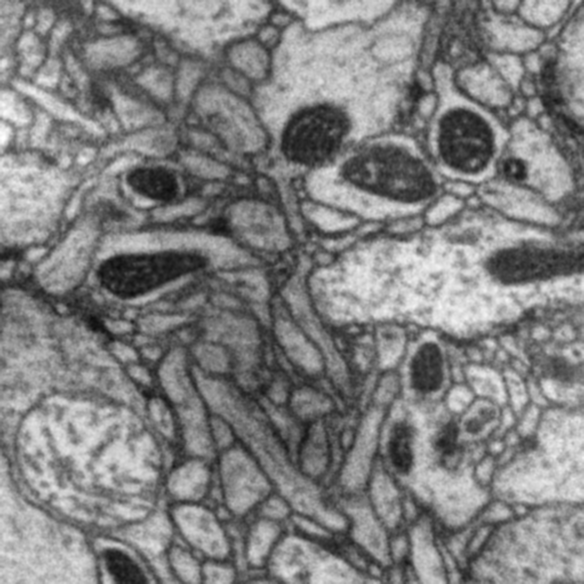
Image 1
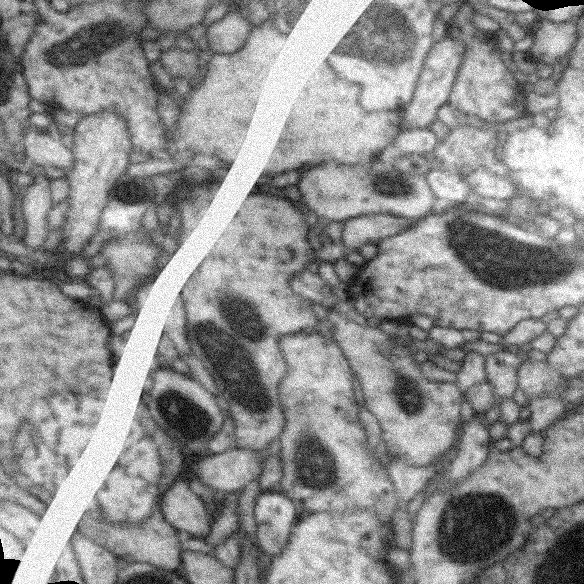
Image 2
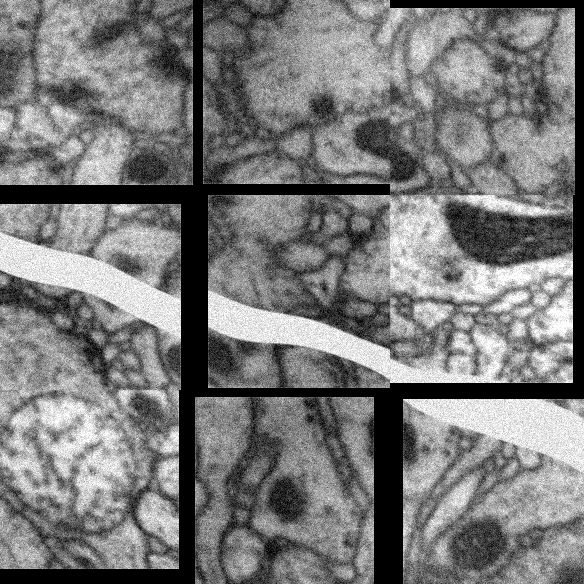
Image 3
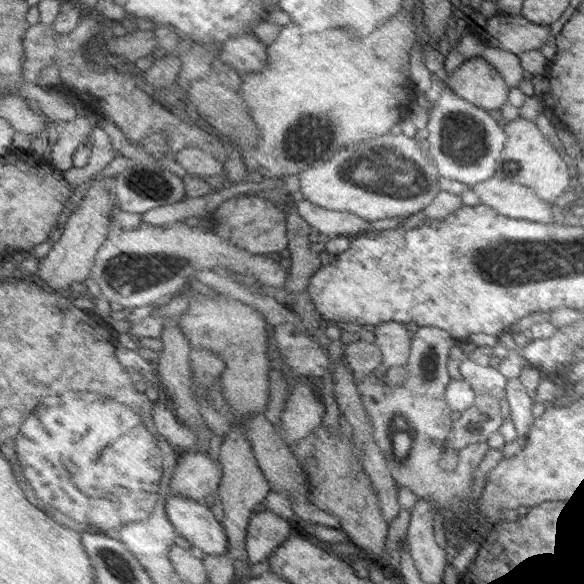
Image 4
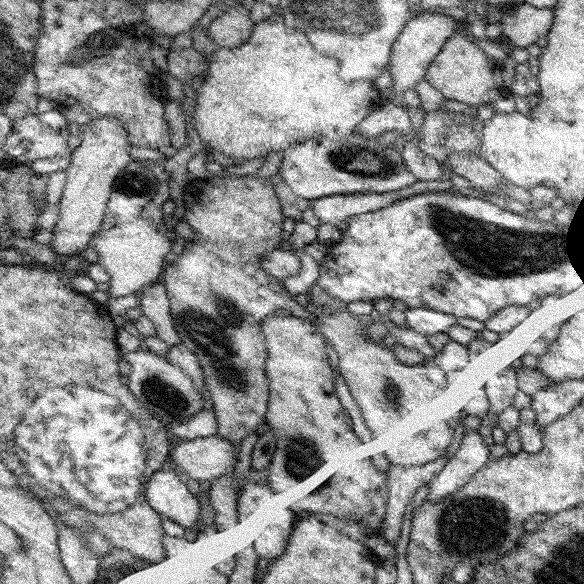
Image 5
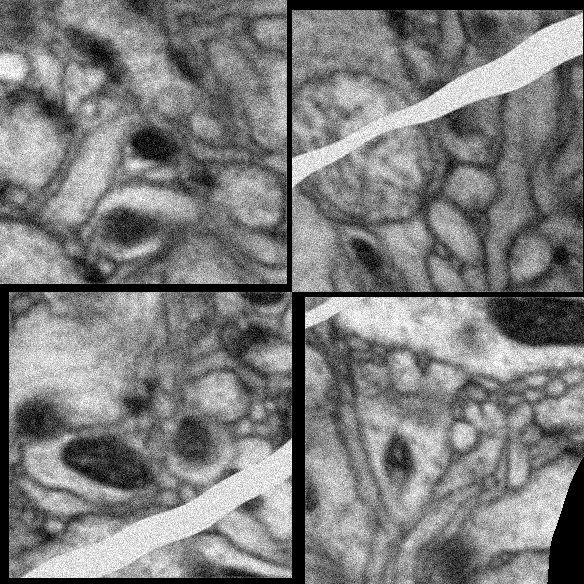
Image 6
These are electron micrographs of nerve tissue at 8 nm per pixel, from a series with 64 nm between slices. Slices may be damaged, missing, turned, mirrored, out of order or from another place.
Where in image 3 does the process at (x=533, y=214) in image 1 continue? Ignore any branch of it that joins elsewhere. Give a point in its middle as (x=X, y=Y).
(x=493, y=184)

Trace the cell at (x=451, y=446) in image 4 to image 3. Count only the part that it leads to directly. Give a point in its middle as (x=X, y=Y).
(x=493, y=349)

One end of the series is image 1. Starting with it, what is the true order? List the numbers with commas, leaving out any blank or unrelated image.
1, 4, 6, 3, 5, 2

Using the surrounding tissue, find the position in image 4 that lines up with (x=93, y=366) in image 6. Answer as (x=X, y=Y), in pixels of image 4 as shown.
(x=351, y=81)

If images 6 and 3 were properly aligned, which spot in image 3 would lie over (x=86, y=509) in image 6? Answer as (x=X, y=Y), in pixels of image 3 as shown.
(x=389, y=200)

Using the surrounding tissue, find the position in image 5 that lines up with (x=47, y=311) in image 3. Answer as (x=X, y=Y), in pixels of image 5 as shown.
(x=56, y=273)

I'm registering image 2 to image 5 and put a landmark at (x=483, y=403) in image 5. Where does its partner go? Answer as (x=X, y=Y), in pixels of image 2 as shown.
(x=486, y=400)

